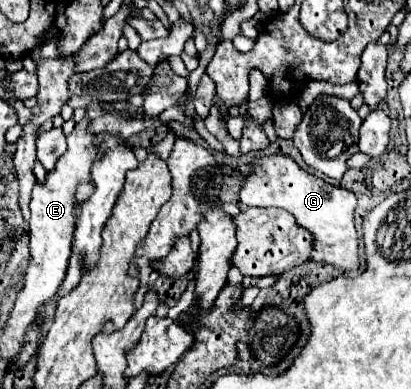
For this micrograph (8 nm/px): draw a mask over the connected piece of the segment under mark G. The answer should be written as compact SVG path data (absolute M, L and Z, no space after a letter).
M287 155L255 157L251 169L253 173L245 179L245 185L241 189L243 207L281 207L289 211L301 227L315 235L311 259L325 261L345 271L355 271L359 267L359 239L353 221L357 197L351 191L343 187L333 187L323 179L303 171Z

